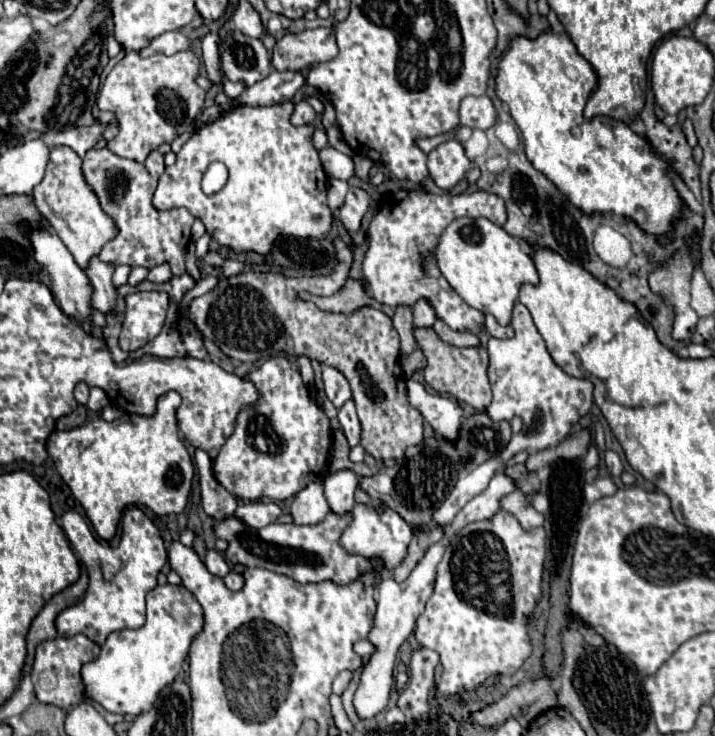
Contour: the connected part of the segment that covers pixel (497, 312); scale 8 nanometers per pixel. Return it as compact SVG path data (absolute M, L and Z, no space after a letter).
M456 218L450 222L450 226L446 226L446 230L440 236L440 242L436 246L436 262L438 268L442 272L442 276L448 280L448 284L454 288L454 292L472 308L484 312L484 314L492 314L502 326L510 324L510 314L512 314L512 306L514 300L518 298L518 290L522 284L538 282L538 272L534 268L532 258L520 248L518 240L514 236L510 236L508 232L504 232L504 228L492 224L486 218Z

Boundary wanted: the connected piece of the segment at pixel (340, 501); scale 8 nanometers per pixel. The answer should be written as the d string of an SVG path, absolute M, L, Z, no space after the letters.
M338 470L324 478L324 492L328 504L334 512L348 512L354 506L354 490L358 486L358 476L352 470Z

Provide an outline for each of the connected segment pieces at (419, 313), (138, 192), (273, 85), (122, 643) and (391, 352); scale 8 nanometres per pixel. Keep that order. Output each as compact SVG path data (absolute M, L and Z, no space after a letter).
M420 298L412 310L414 310L414 326L428 328L434 324L436 312L434 312L434 306L426 298Z
M92 148L82 160L82 174L98 196L102 210L112 218L118 234L100 250L100 260L108 264L128 264L152 268L156 264L168 262L172 274L186 274L184 254L190 242L190 228L194 216L184 210L156 210L152 204L152 194L156 190L158 178L164 172L164 156L160 152L150 152L144 162L134 162L120 158L108 148Z
M272 70L264 80L246 88L244 94L236 98L238 104L276 104L280 100L290 100L292 94L304 84L304 76L300 72L278 72Z
M156 586L146 596L148 616L142 628L118 630L106 638L100 656L84 664L86 696L116 714L138 716L152 708L156 696L182 670L190 642L200 632L204 618L202 608L192 592L184 586Z
M260 272L256 274L256 278L258 282L218 282L218 286L208 294L194 298L188 306L188 312L192 312L192 320L196 320L200 332L232 360L256 362L262 358L268 360L278 354L286 354L286 356L302 354L302 356L308 356L310 360L318 360L320 364L340 370L352 388L358 418L362 422L360 444L376 460L402 458L408 446L420 444L422 414L410 406L406 396L406 380L398 362L400 340L398 340L398 332L392 326L390 316L370 306L358 308L350 314L322 312L312 302L298 298L298 292L302 290L300 278L288 278L282 272Z

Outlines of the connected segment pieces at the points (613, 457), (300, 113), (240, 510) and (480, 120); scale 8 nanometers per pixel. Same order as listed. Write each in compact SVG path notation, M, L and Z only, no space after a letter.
M606 450L606 456L604 456L604 462L606 462L606 468L608 468L608 472L614 476L614 478L620 478L620 474L622 474L622 462L620 462L620 456L616 454L616 452L612 452L612 450Z
M302 100L302 102L298 102L298 104L294 106L294 112L292 112L292 118L290 118L290 122L292 122L294 126L312 124L314 116L316 116L314 108L312 108L312 106L310 106L306 100Z
M248 502L248 504L242 504L236 508L236 518L244 520L248 526L252 528L264 528L268 524L272 524L280 514L280 506L274 504L274 502Z
M466 96L460 104L460 124L486 130L496 122L496 110L492 100L484 96Z

